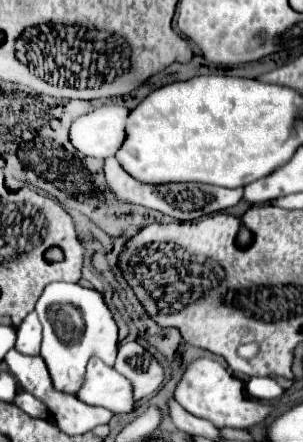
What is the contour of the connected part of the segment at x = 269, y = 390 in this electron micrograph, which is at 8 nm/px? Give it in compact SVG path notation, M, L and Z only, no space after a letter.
M252 377L246 383L246 391L252 399L264 399L264 397L282 397L284 389L272 381L270 377Z

